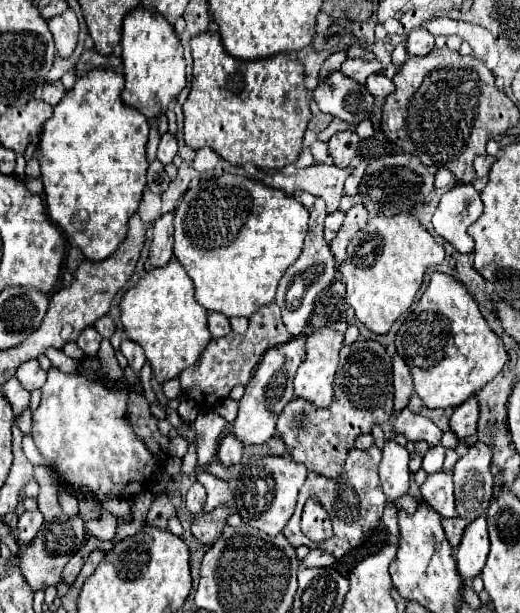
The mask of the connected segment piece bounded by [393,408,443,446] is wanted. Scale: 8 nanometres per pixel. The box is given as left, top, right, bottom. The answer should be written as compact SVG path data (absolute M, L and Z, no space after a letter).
M405 408L399 414L399 418L395 418L393 430L397 430L409 442L425 440L429 446L441 444L441 436L443 436L443 432L429 418L423 418L419 414L413 414L409 408Z

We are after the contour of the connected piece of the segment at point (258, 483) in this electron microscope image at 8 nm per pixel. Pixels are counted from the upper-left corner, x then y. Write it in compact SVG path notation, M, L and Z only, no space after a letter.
M261 456L249 458L243 462L241 474L235 486L235 506L245 524L267 532L269 536L277 536L289 518L293 516L299 488L307 478L307 470L303 464L293 462L291 456Z

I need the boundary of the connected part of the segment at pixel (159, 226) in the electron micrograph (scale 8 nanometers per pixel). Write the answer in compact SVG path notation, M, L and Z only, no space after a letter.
M165 214L153 222L153 240L149 248L151 266L165 266L173 258L173 214Z

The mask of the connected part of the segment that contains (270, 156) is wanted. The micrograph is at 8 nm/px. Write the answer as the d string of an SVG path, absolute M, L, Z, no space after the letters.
M207 32L191 40L191 52L193 52L191 94L183 106L185 144L193 150L209 146L223 160L235 166L253 162L257 168L263 170L281 170L283 166L295 162L301 152L303 132L307 128L307 122L311 120L307 88L303 84L305 78L303 64L283 52L263 60L239 60L225 52L219 34Z

